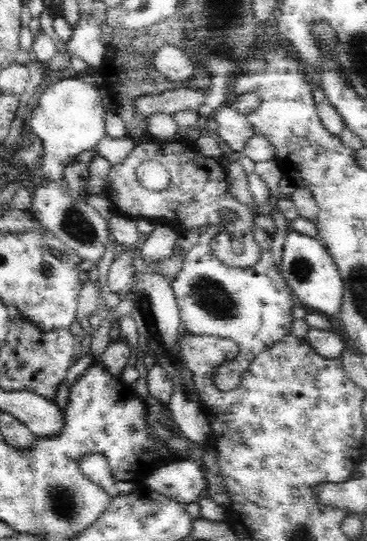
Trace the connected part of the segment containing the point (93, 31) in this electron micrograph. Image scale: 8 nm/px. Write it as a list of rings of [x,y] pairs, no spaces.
[[[93,16],[81,17],[67,42],[67,48],[89,66],[101,67],[105,57],[106,45],[101,42],[101,26]]]

